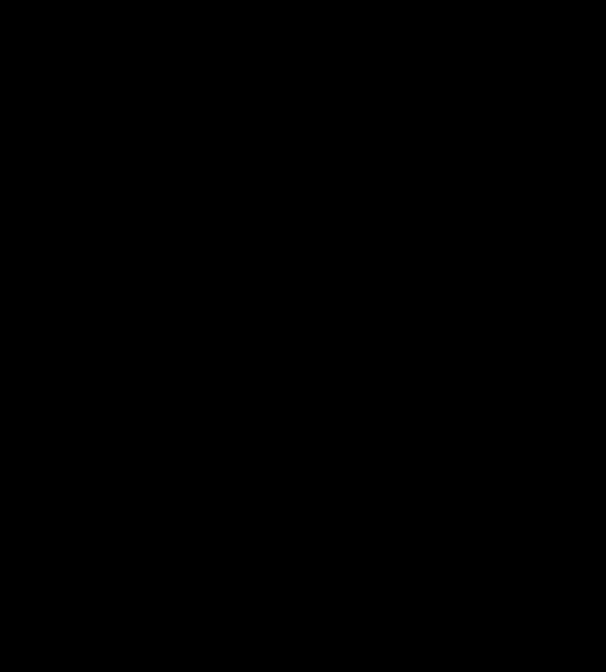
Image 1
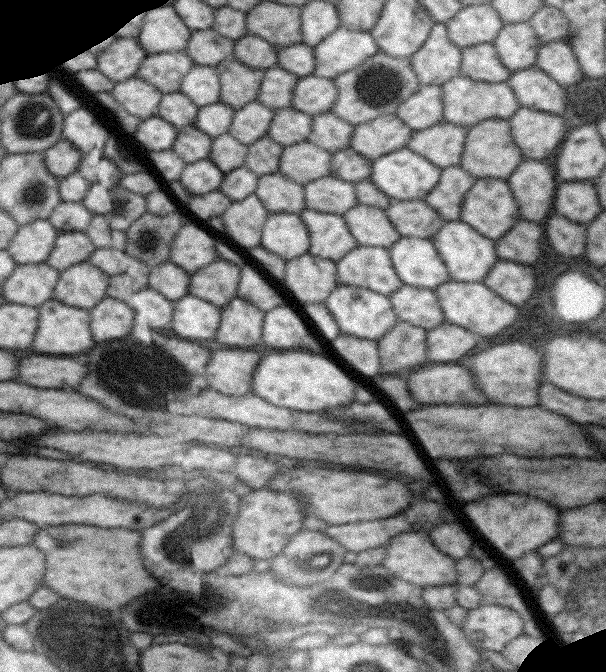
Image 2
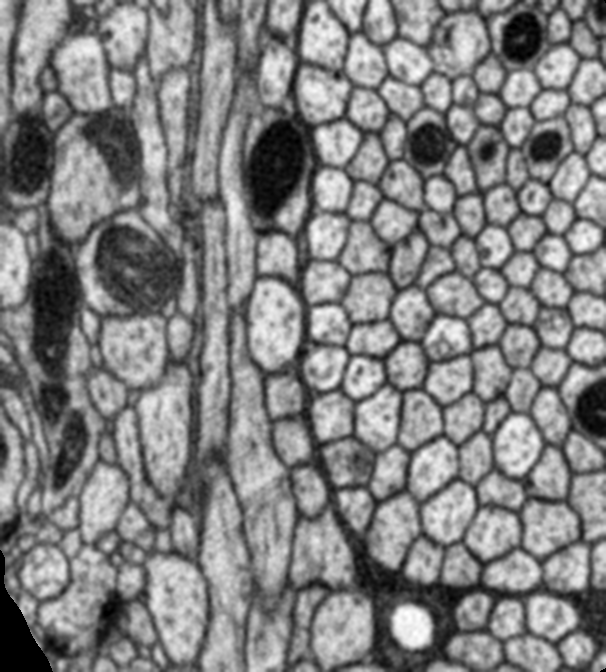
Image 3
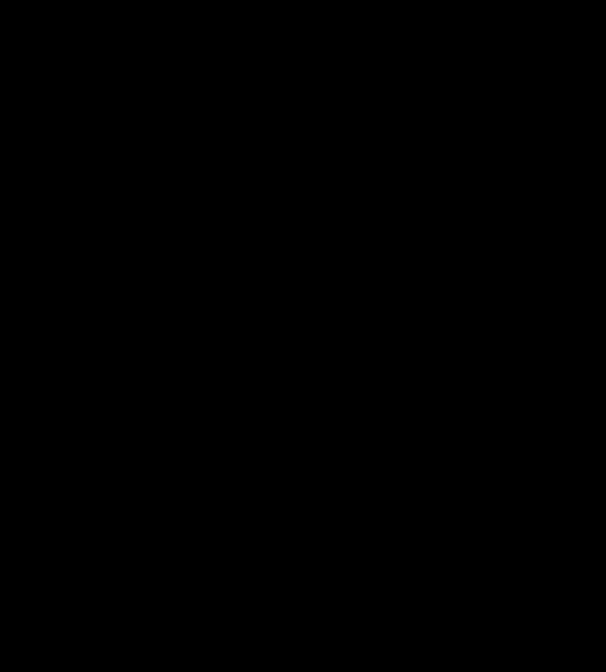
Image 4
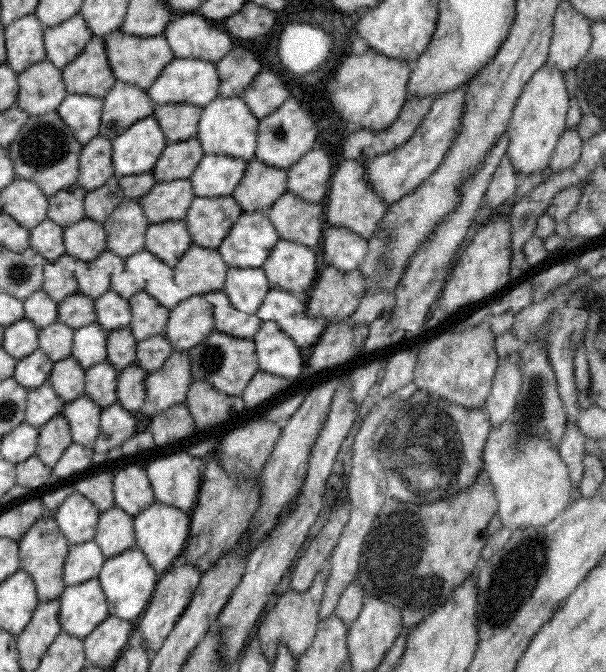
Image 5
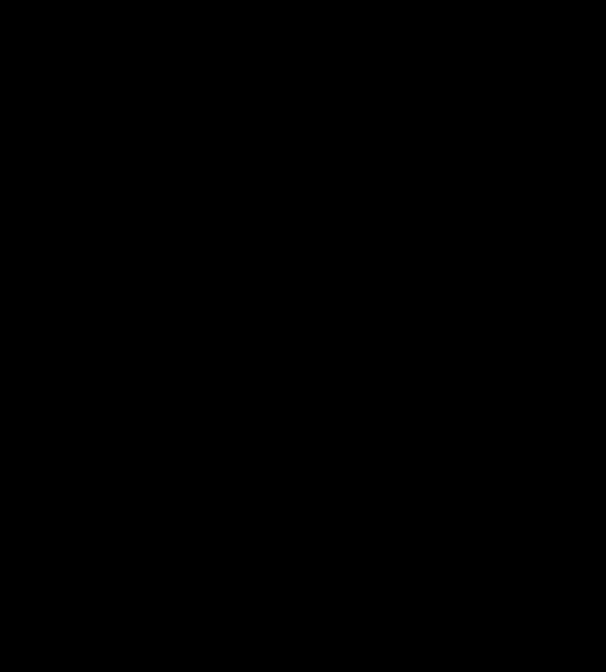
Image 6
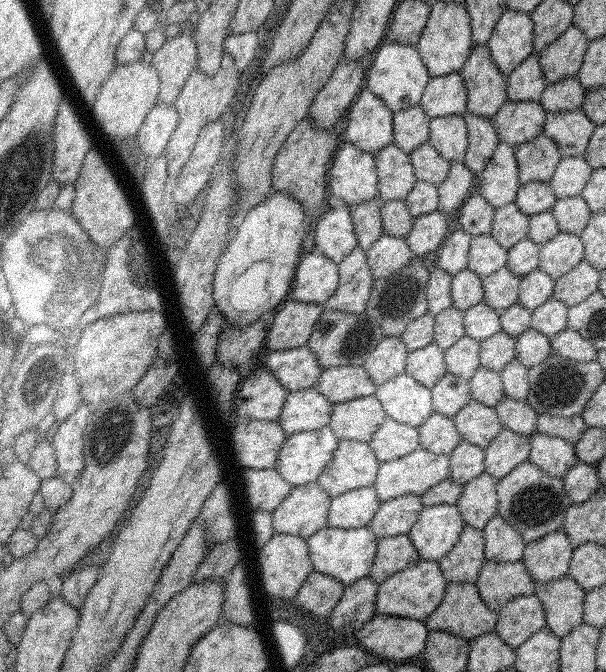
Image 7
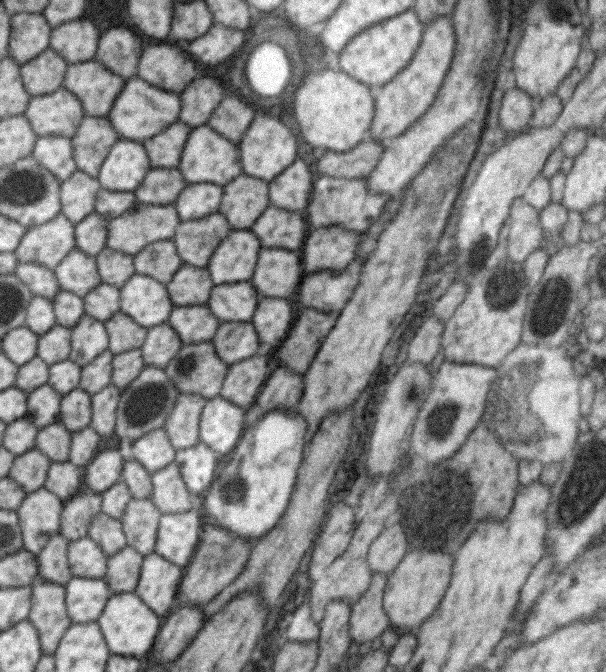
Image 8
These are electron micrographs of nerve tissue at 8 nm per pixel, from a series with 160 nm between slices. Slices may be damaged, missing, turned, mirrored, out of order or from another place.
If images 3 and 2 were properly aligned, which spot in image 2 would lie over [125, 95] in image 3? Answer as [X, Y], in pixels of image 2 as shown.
[35, 522]

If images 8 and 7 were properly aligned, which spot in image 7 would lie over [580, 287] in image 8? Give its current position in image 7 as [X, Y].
[14, 408]

